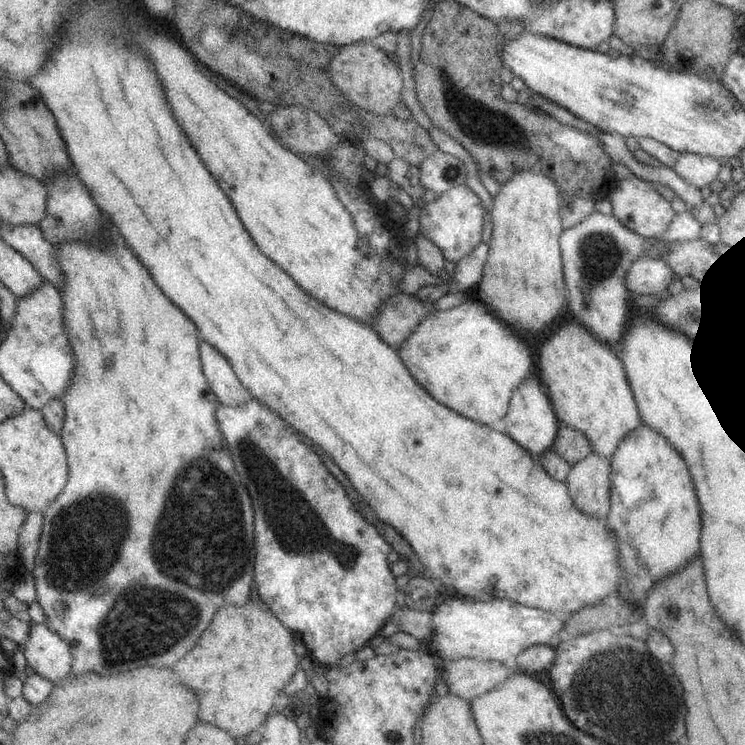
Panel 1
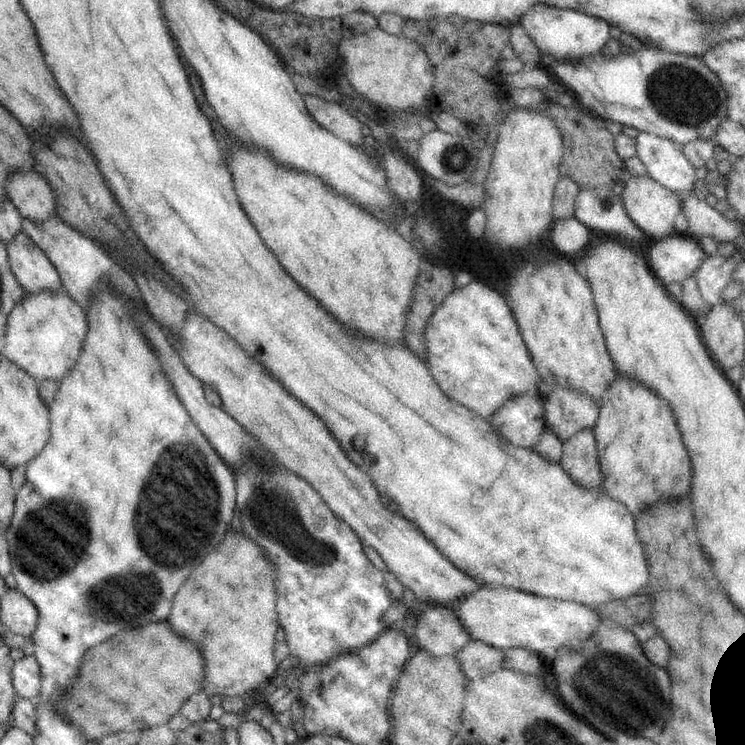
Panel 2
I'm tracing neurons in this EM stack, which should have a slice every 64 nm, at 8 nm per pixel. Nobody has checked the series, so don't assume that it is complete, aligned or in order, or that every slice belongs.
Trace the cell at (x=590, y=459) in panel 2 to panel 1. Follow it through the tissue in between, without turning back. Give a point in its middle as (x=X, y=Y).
(x=588, y=480)

